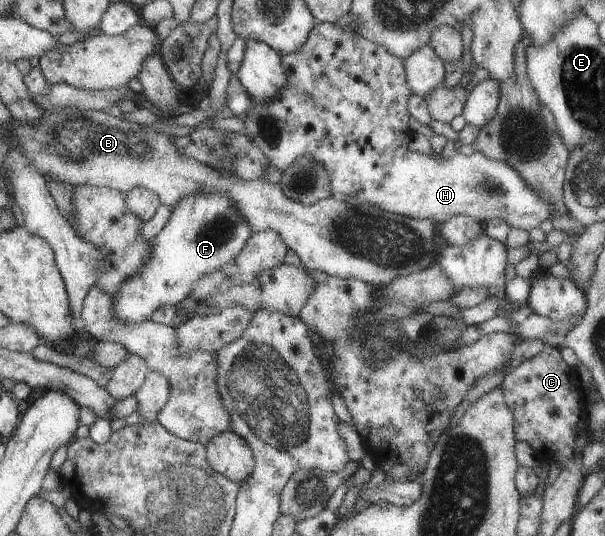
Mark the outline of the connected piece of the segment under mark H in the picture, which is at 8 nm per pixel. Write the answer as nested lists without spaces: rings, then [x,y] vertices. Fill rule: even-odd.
[[[407,150],[391,168],[391,176],[385,176],[377,187],[345,196],[345,199],[349,203],[366,201],[385,212],[407,218],[423,218],[439,224],[464,215],[475,218],[483,225],[493,218],[501,218],[510,228],[530,231],[539,227],[544,220],[551,219],[551,204],[535,194],[517,174],[517,170],[513,170],[505,161],[486,158],[476,151],[469,156],[453,154],[445,160]]]

